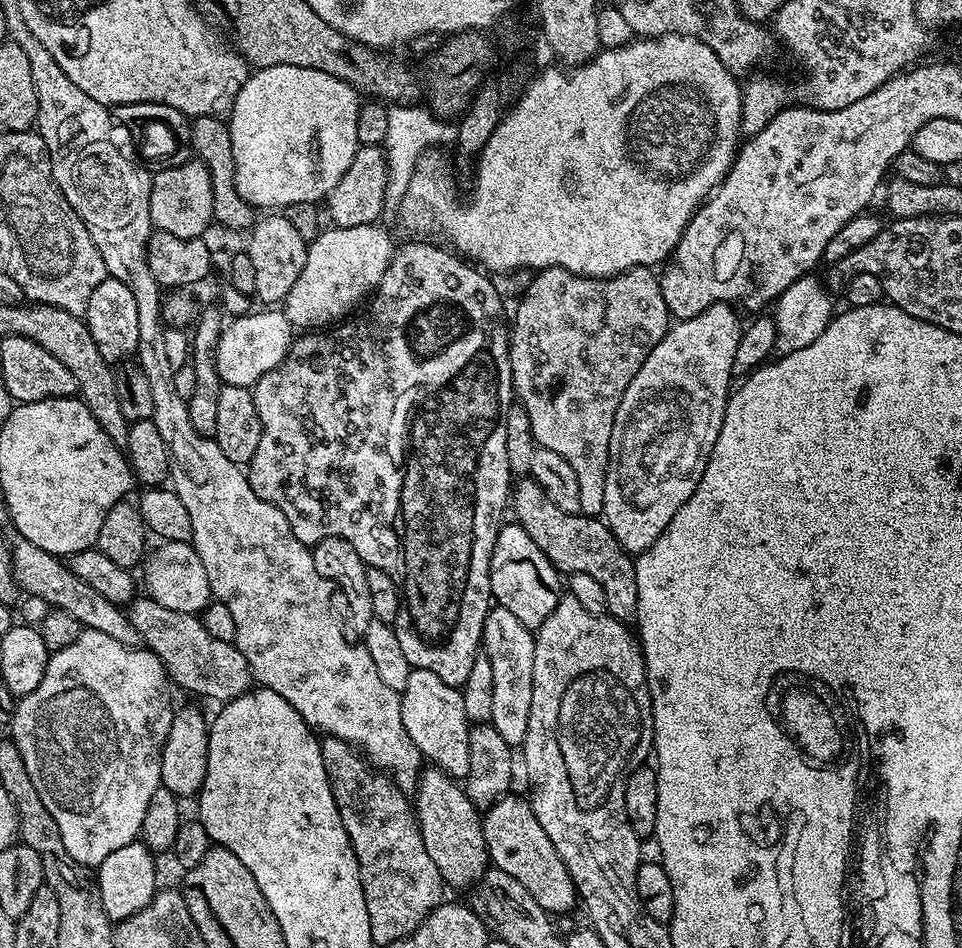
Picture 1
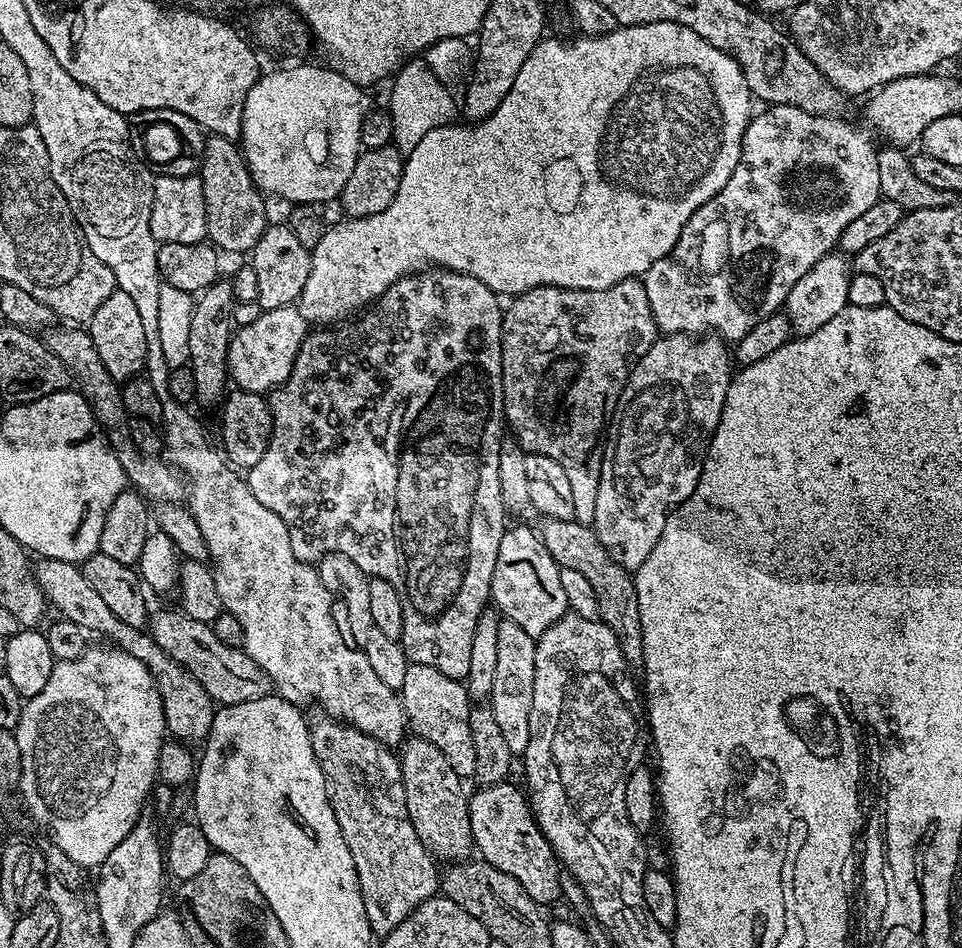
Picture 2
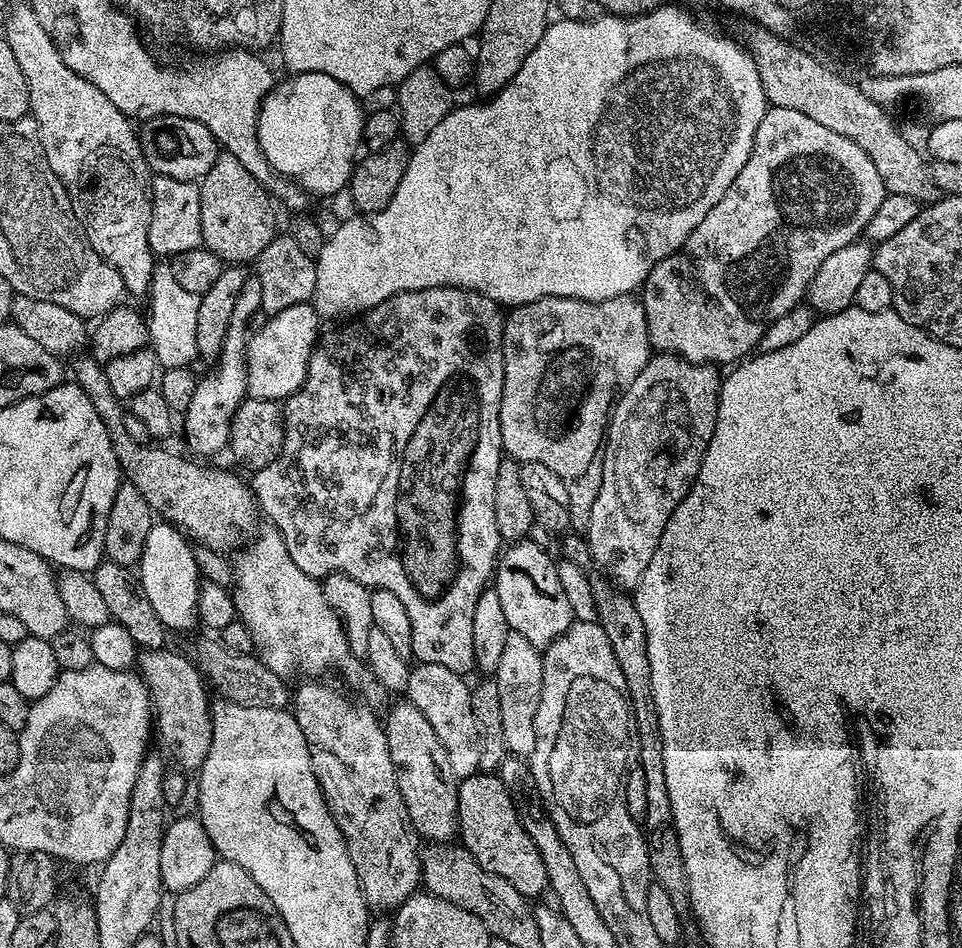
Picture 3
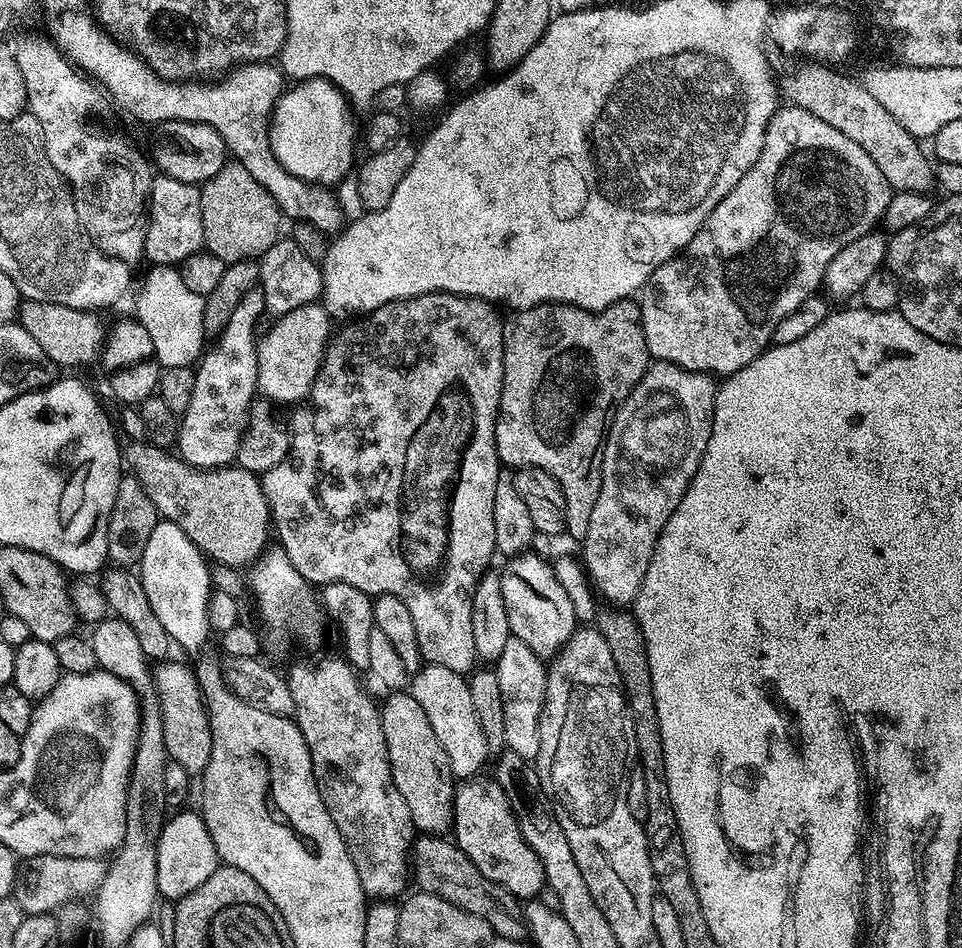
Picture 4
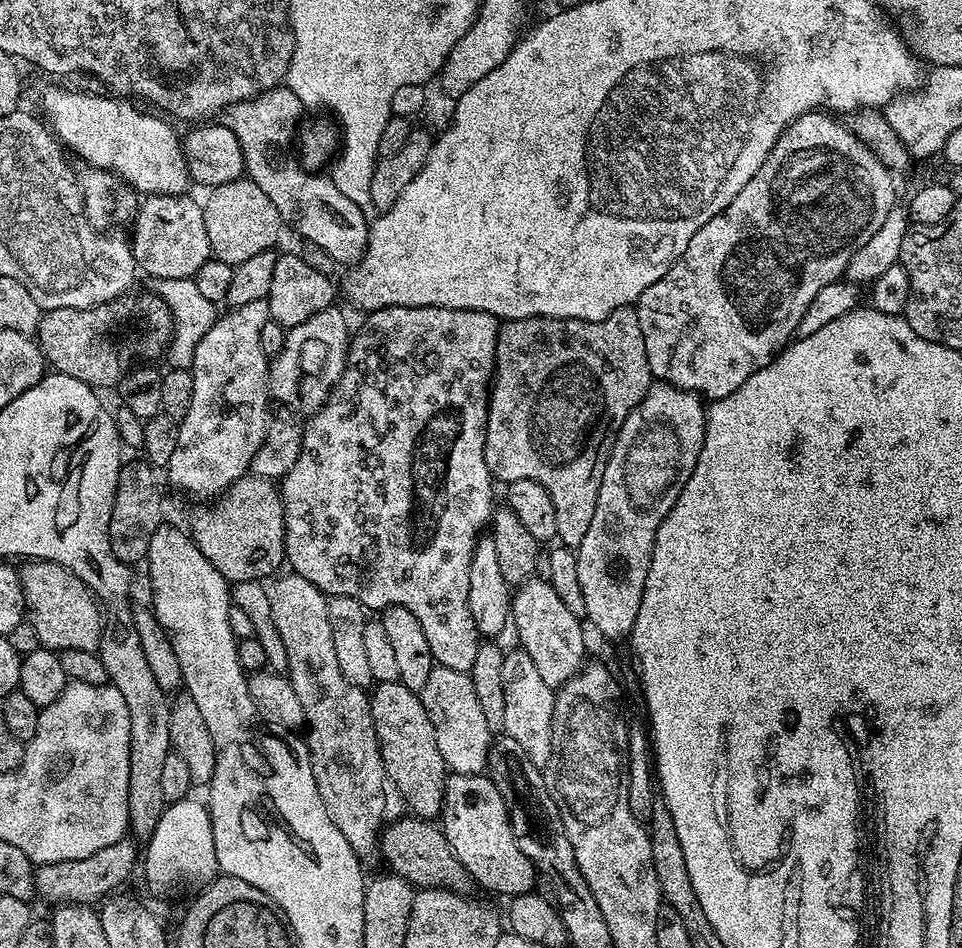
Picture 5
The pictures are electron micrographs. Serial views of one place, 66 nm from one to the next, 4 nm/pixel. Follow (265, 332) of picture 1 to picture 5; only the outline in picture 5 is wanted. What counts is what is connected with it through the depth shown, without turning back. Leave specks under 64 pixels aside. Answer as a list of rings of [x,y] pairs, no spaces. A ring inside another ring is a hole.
[[[338,308],[322,310],[283,333],[284,345],[268,365],[268,390],[273,401],[281,400],[286,407],[296,407],[303,414],[317,412],[328,403],[328,393],[348,363],[350,328],[348,332],[348,320]]]

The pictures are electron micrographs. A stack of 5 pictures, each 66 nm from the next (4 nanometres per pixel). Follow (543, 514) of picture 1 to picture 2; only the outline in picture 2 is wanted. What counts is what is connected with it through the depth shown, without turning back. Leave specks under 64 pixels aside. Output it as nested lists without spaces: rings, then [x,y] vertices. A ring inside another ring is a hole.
[[[541,519],[538,524],[540,541],[550,550],[554,562],[561,568],[578,570],[594,586],[598,598],[600,621],[618,638],[622,646],[624,660],[629,669],[640,670],[644,667],[644,647],[642,646],[642,614],[638,614],[638,590],[633,573],[620,564],[615,564],[602,542],[598,542],[596,529],[587,524],[577,524],[575,519],[549,520]]]

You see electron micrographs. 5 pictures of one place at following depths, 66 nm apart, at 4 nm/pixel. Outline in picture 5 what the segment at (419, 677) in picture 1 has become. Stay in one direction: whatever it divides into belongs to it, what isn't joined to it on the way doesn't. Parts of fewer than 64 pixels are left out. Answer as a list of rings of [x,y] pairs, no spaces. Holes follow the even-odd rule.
[[[434,666],[430,670],[430,678],[426,678],[426,686],[422,686],[418,695],[422,706],[426,706],[426,714],[430,714],[430,722],[434,722],[434,738],[438,742],[438,750],[442,750],[445,769],[449,773],[457,772],[463,776],[481,775],[488,766],[488,749],[494,743],[494,730],[482,714],[478,694],[474,694],[474,682],[471,675],[467,672]]]

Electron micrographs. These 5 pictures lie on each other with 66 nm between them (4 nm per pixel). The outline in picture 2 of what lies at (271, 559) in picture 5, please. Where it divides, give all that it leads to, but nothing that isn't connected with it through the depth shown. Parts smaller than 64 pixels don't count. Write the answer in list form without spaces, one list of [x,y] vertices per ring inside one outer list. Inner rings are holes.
[[[53,326],[43,333],[42,339],[44,345],[54,354],[54,358],[58,358],[62,366],[66,366],[75,387],[90,406],[98,426],[104,431],[109,446],[114,450],[114,458],[118,458],[118,466],[122,466],[125,481],[141,496],[157,505],[181,503],[186,496],[186,481],[183,472],[157,456],[144,456],[142,450],[138,450],[130,434],[128,425],[130,417],[122,402],[121,385],[106,370],[98,354],[98,346],[94,346],[91,334],[80,326]]]

